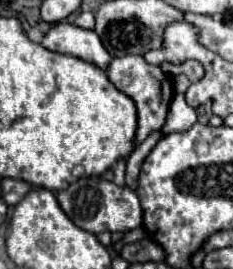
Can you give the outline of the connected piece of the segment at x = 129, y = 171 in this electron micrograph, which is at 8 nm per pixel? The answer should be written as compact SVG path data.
M154 132L150 134L142 144L138 144L130 156L128 156L128 162L126 162L126 186L130 186L134 190L134 186L138 184L138 170L146 158L146 154L150 154L150 150L158 144L158 140L162 138L162 132Z

